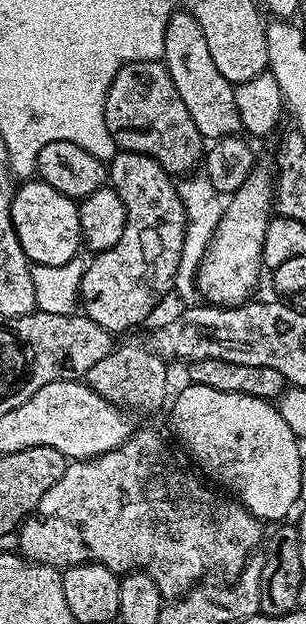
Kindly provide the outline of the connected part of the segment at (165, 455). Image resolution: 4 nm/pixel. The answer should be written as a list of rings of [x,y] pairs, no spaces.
[[[136,429],[131,437],[125,440],[125,444],[121,444],[117,448],[113,448],[96,458],[75,460],[68,465],[65,476],[61,476],[61,480],[57,480],[57,484],[53,484],[53,488],[49,488],[49,492],[45,492],[45,496],[41,496],[41,504],[37,504],[37,508],[23,521],[23,525],[19,527],[17,531],[19,546],[17,546],[17,550],[18,553],[22,554],[30,562],[40,562],[46,566],[54,566],[56,568],[76,566],[77,564],[90,560],[100,562],[105,568],[109,568],[113,573],[120,576],[132,570],[142,570],[144,574],[151,577],[153,584],[157,584],[157,588],[163,593],[164,599],[174,600],[176,598],[182,598],[193,587],[200,585],[206,579],[203,577],[210,570],[232,570],[232,572],[242,570],[248,558],[251,557],[253,551],[258,547],[255,545],[258,542],[260,545],[264,541],[264,523],[252,516],[243,507],[242,502],[232,500],[230,497],[227,498],[222,498],[221,495],[214,494],[211,490],[206,490],[193,475],[186,474],[174,462],[170,448],[163,443],[163,438],[157,431]]]

